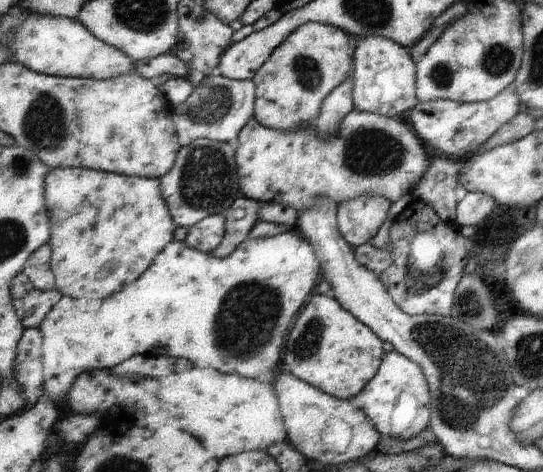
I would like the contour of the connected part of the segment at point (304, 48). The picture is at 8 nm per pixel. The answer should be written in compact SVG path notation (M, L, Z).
M322 23L304 24L279 44L256 72L253 117L258 124L282 132L312 129L326 96L351 78L353 56L351 37L344 30Z

